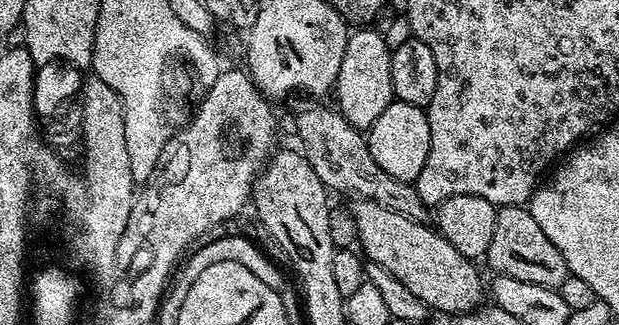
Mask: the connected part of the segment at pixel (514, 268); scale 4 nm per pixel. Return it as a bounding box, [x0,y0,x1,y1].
[484,206,568,289]

